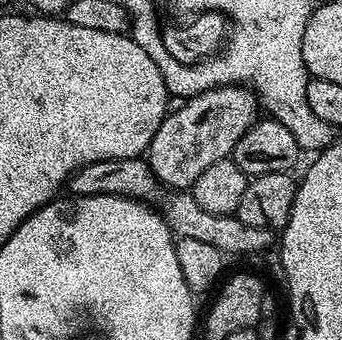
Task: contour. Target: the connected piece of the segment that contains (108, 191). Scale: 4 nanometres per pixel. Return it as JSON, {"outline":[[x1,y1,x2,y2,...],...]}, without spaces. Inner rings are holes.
{"outline":[[142,157,106,159,104,162,89,163,74,172,66,182,67,192,78,198,80,196,124,195,138,202,154,206,169,225,170,231,177,238,195,238,196,241,207,242,215,246,223,255,250,255,258,253,273,245,275,232,255,229,244,224,238,216,208,213,200,205,191,192,182,189,167,189,155,177,149,162]]}

